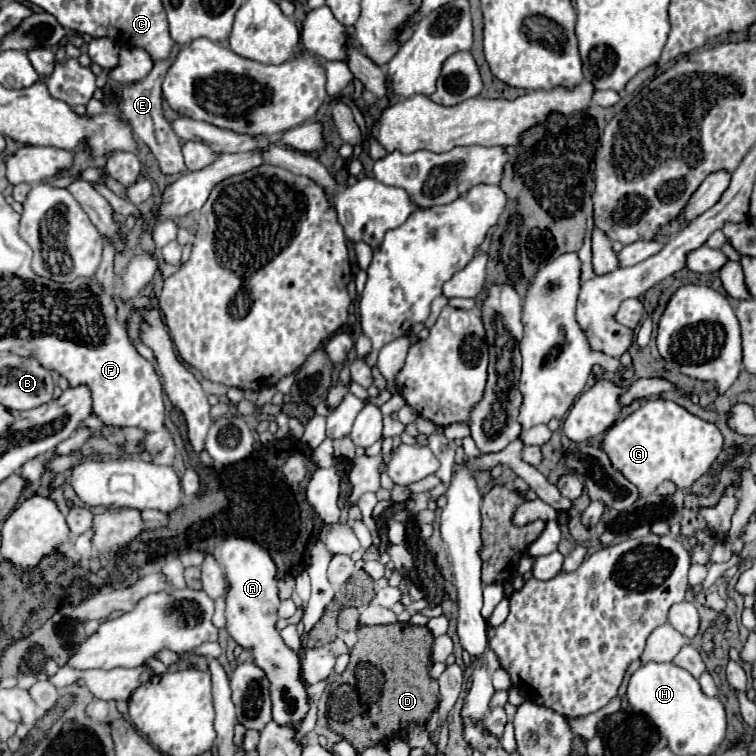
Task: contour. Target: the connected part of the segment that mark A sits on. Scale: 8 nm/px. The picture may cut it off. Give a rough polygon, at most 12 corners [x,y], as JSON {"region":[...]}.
{"region":[[247,538],[219,546],[229,636],[269,674],[273,720],[309,710],[275,630],[277,570]]}

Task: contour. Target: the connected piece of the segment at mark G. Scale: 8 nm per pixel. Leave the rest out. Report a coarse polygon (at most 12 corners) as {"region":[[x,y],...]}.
{"region":[[647,400],[601,448],[647,496],[687,490],[723,450],[717,424]]}

